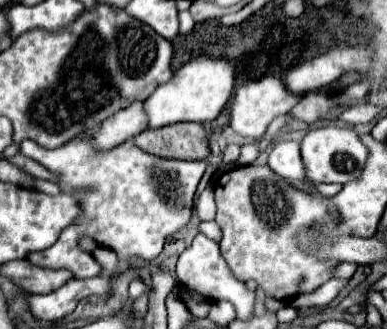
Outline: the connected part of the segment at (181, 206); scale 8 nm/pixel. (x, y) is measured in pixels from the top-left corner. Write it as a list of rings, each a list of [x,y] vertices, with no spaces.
[[[89,137],[79,141],[73,139],[51,151],[27,139],[21,143],[19,153],[49,169],[59,179],[61,193],[71,195],[79,207],[79,215],[63,229],[57,243],[45,251],[29,253],[27,261],[47,269],[67,269],[75,279],[95,277],[103,271],[95,257],[79,247],[81,237],[91,237],[99,247],[117,253],[119,263],[115,273],[129,271],[133,257],[145,261],[159,257],[165,237],[177,233],[189,221],[193,195],[205,171],[205,161],[159,159],[139,151],[131,141],[125,141],[111,151],[97,153],[91,147]]]

